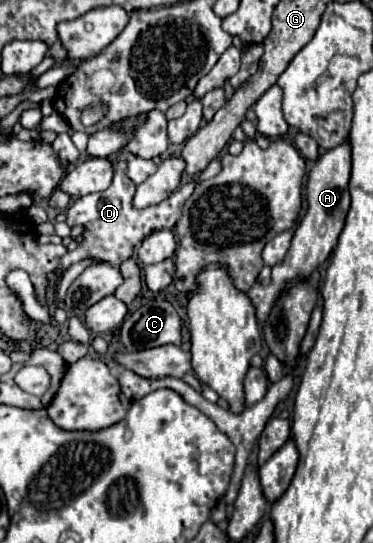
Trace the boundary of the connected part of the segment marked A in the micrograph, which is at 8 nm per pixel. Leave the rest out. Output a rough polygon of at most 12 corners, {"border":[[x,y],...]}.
{"border":[[349,140],[307,178],[307,212],[269,286],[245,292],[261,322],[287,280],[333,252],[349,210]]}

